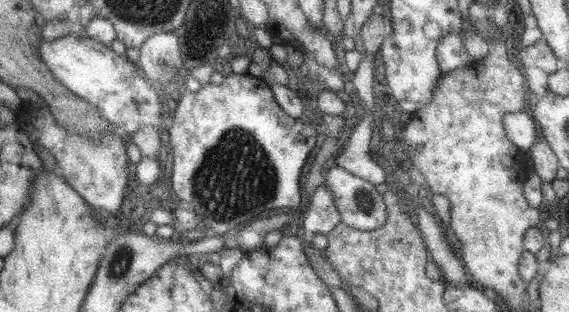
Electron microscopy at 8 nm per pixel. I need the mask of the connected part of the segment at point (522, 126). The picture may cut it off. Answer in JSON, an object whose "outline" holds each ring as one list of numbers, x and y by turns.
{"outline":[[523,111,505,112,501,118,501,123,503,123,503,129,505,129,509,142,522,151,531,148,531,144,535,142,539,133,538,126,531,114]]}

